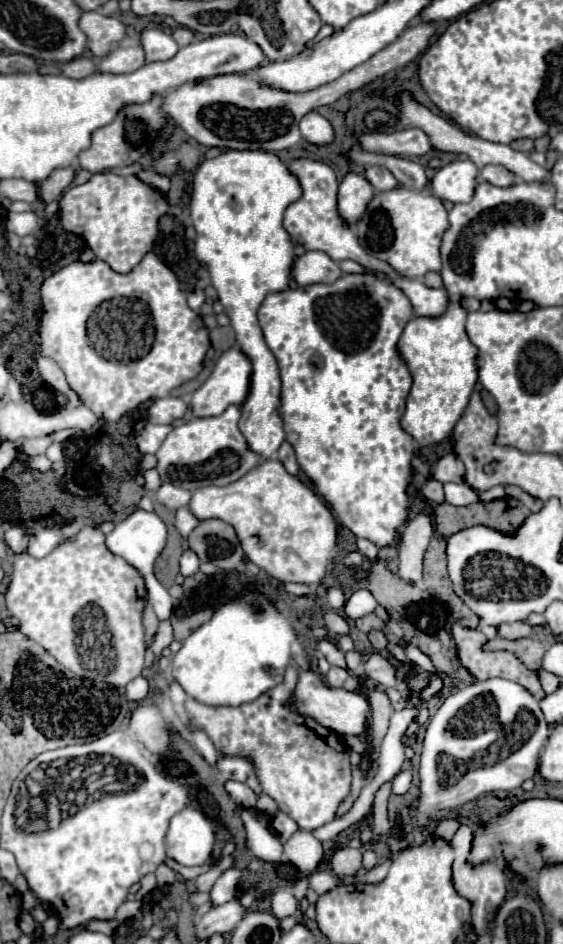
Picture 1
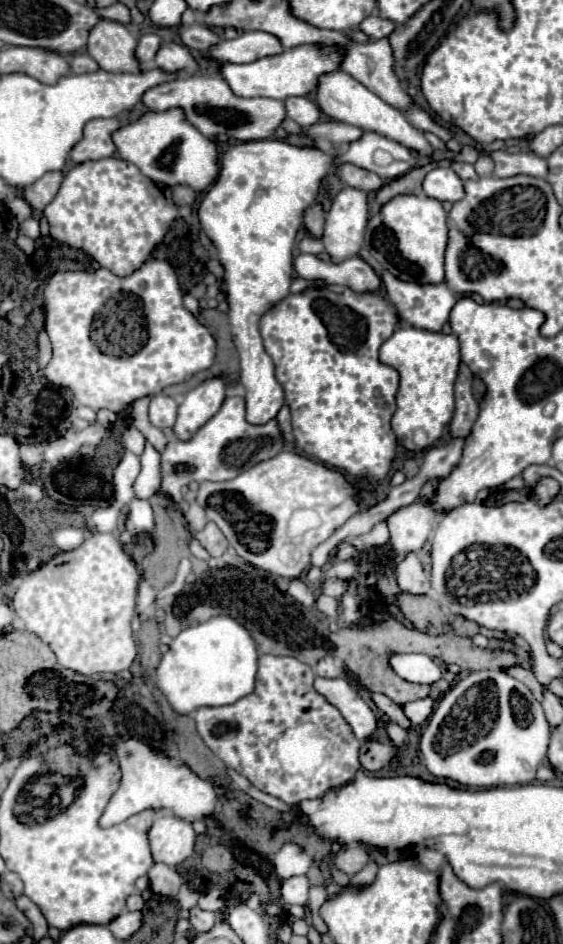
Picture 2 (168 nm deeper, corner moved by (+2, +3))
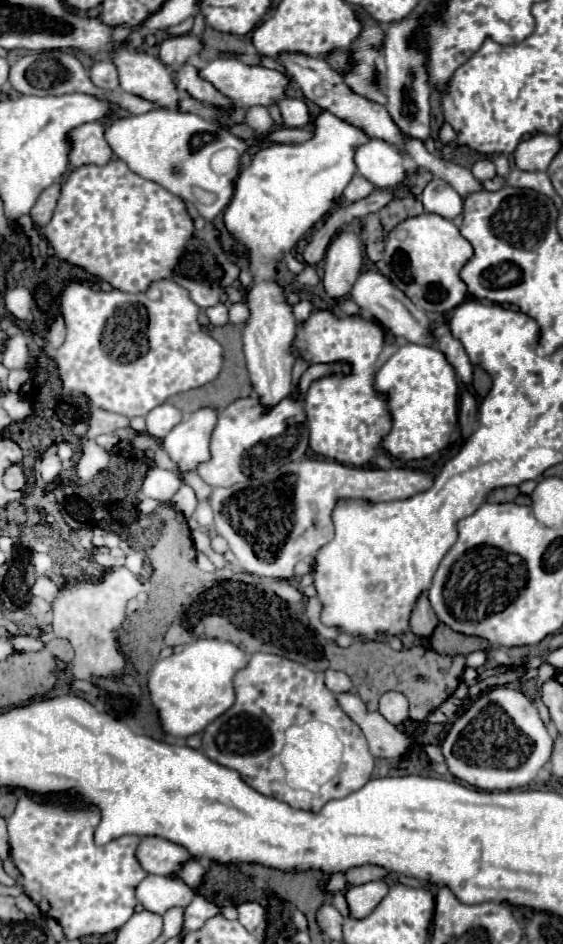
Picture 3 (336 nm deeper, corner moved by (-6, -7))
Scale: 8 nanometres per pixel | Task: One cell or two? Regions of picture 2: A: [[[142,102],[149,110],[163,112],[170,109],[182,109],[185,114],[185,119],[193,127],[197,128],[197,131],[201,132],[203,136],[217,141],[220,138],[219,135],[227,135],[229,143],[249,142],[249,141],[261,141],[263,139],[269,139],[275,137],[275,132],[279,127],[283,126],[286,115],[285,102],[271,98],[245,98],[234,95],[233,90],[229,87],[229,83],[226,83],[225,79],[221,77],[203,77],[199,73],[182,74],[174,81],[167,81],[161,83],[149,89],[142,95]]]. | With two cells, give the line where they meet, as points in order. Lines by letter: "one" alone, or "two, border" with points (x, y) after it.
A: one

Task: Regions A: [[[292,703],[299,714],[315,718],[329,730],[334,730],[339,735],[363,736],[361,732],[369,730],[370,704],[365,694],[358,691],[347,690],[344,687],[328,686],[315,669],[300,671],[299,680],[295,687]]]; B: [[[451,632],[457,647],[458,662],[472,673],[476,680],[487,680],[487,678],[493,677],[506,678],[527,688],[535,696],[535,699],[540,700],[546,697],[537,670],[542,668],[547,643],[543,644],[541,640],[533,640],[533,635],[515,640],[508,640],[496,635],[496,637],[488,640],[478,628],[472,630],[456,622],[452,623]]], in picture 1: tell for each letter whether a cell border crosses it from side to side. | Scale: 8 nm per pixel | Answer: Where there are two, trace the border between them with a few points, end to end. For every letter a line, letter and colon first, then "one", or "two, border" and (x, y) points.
A: one
B: two, border (488, 640), (482, 646), (485, 650), (508, 650), (528, 669), (536, 671)

